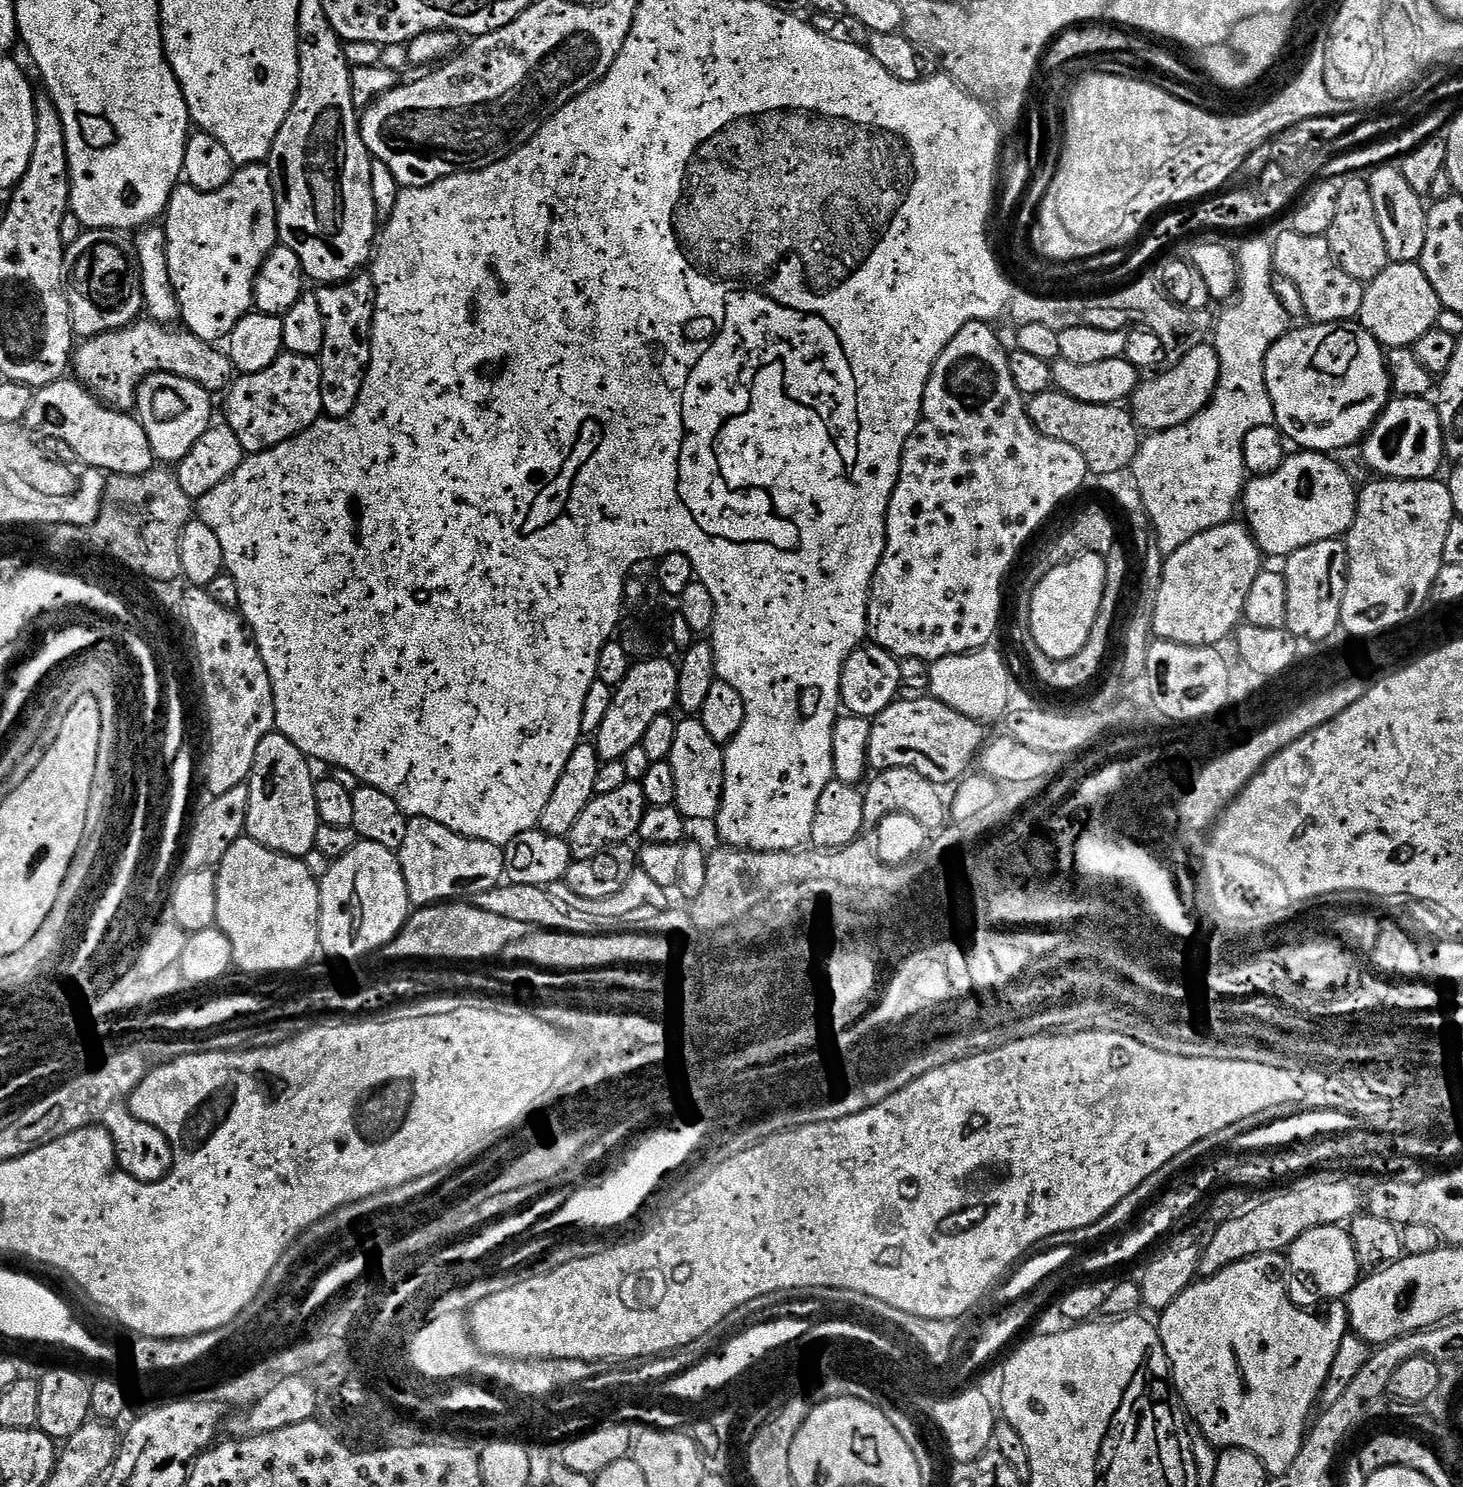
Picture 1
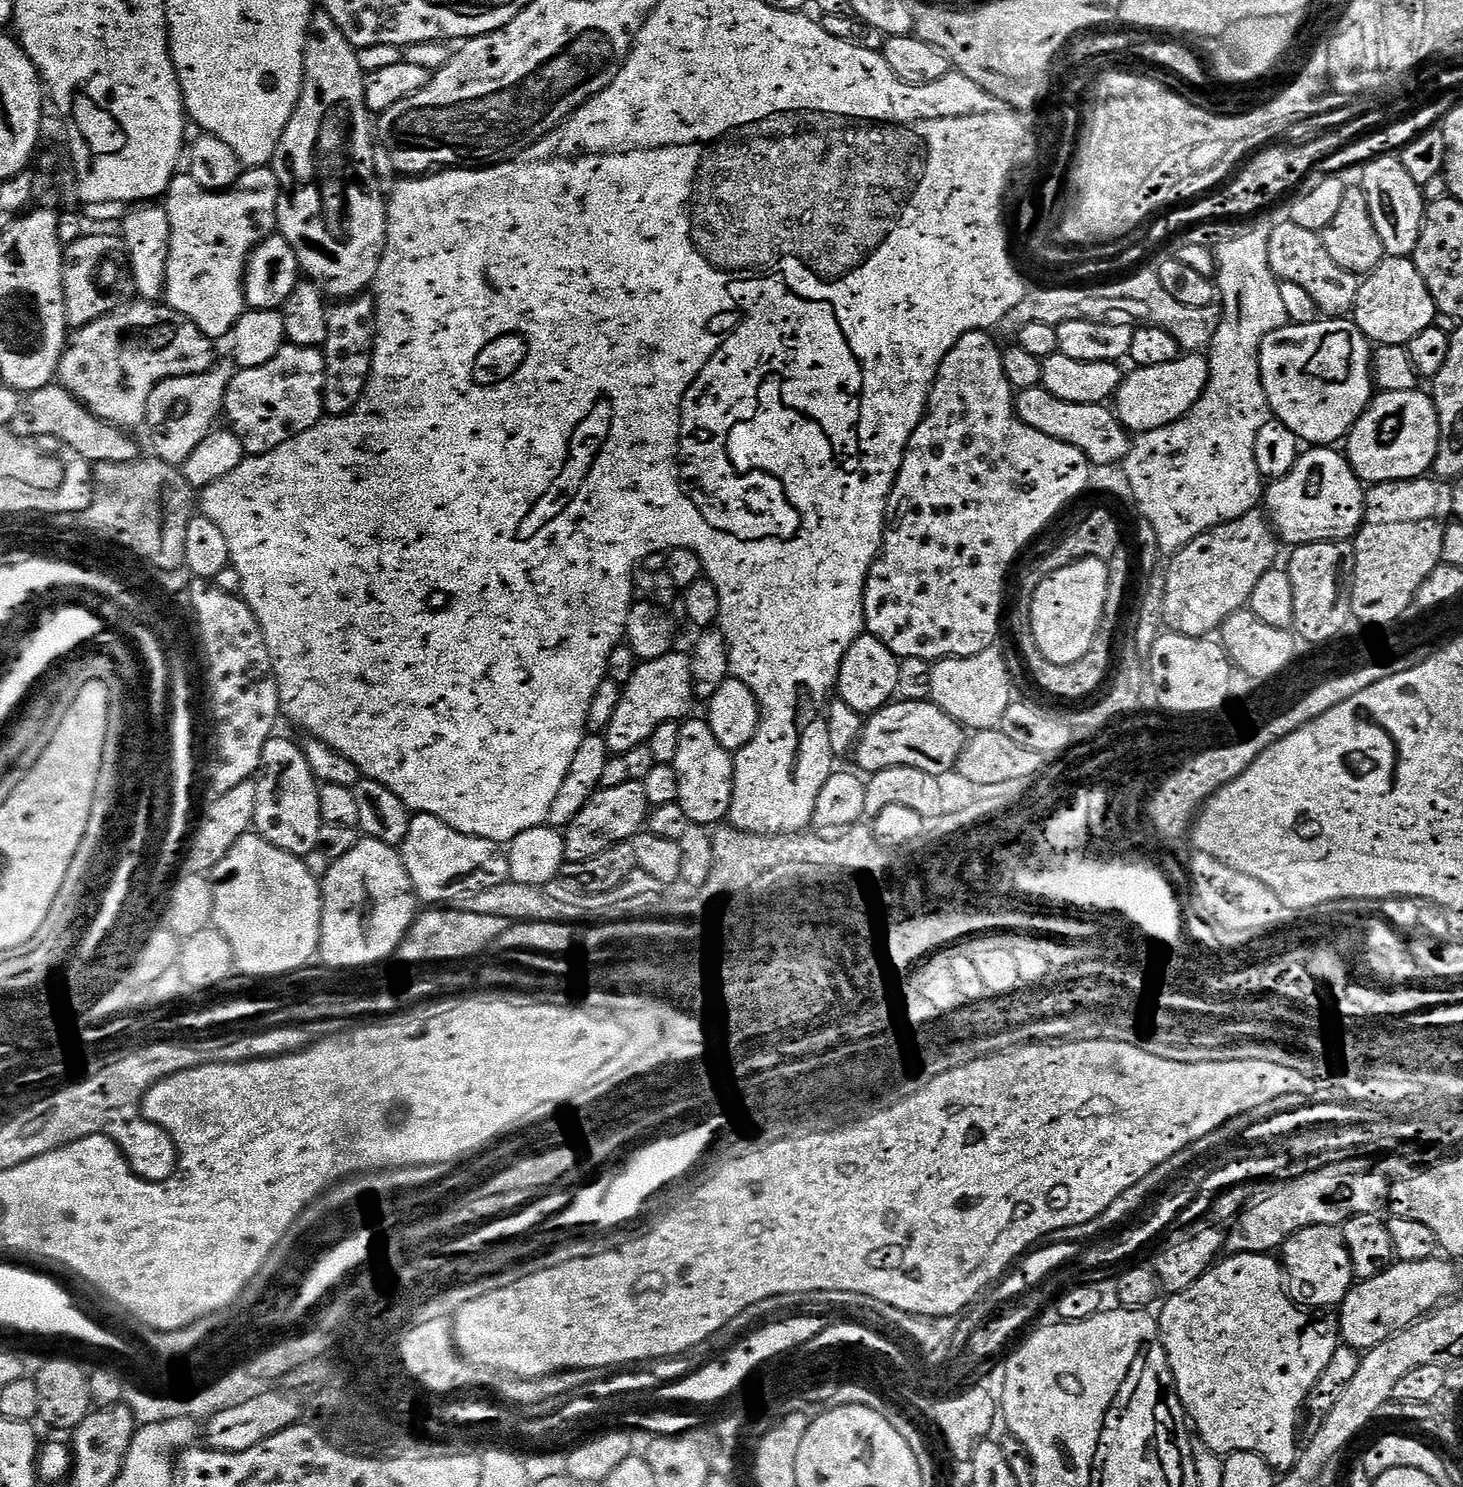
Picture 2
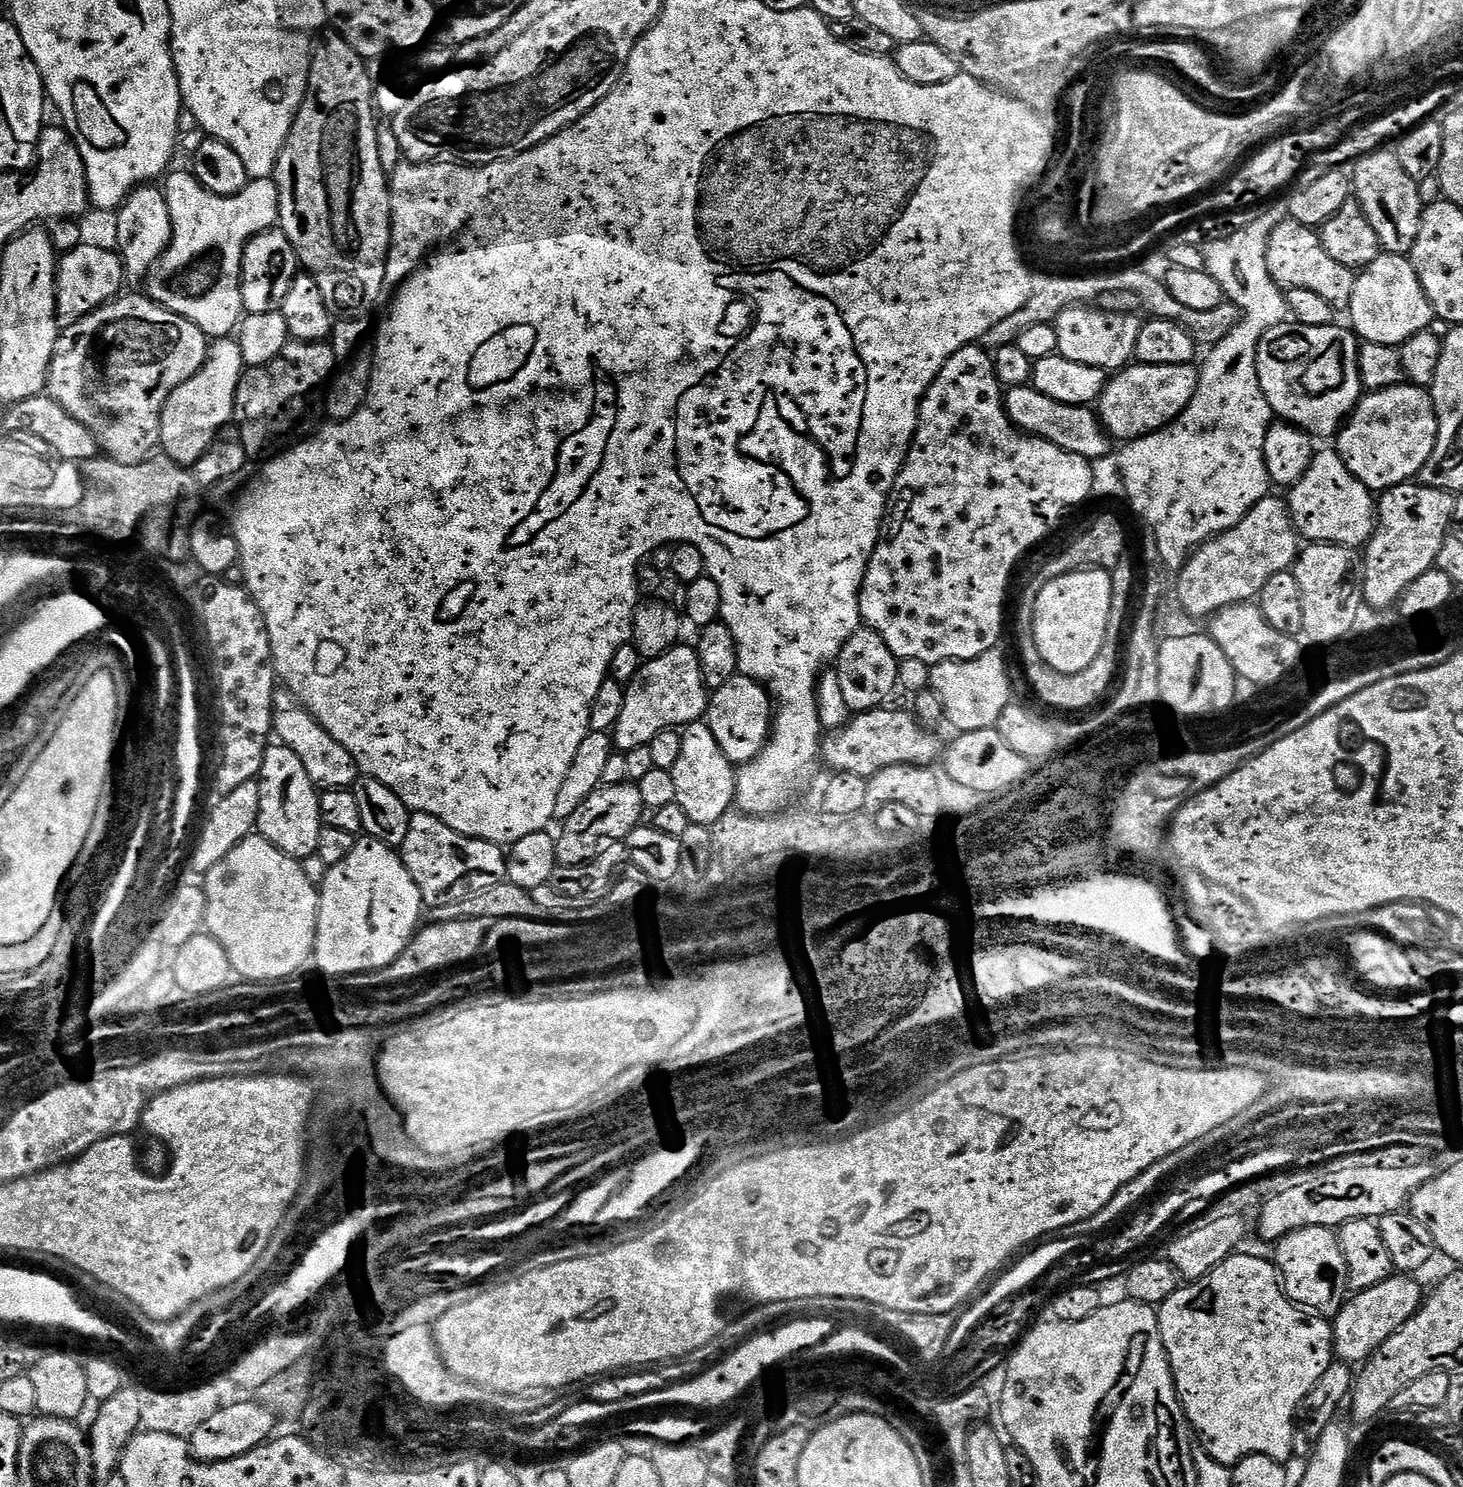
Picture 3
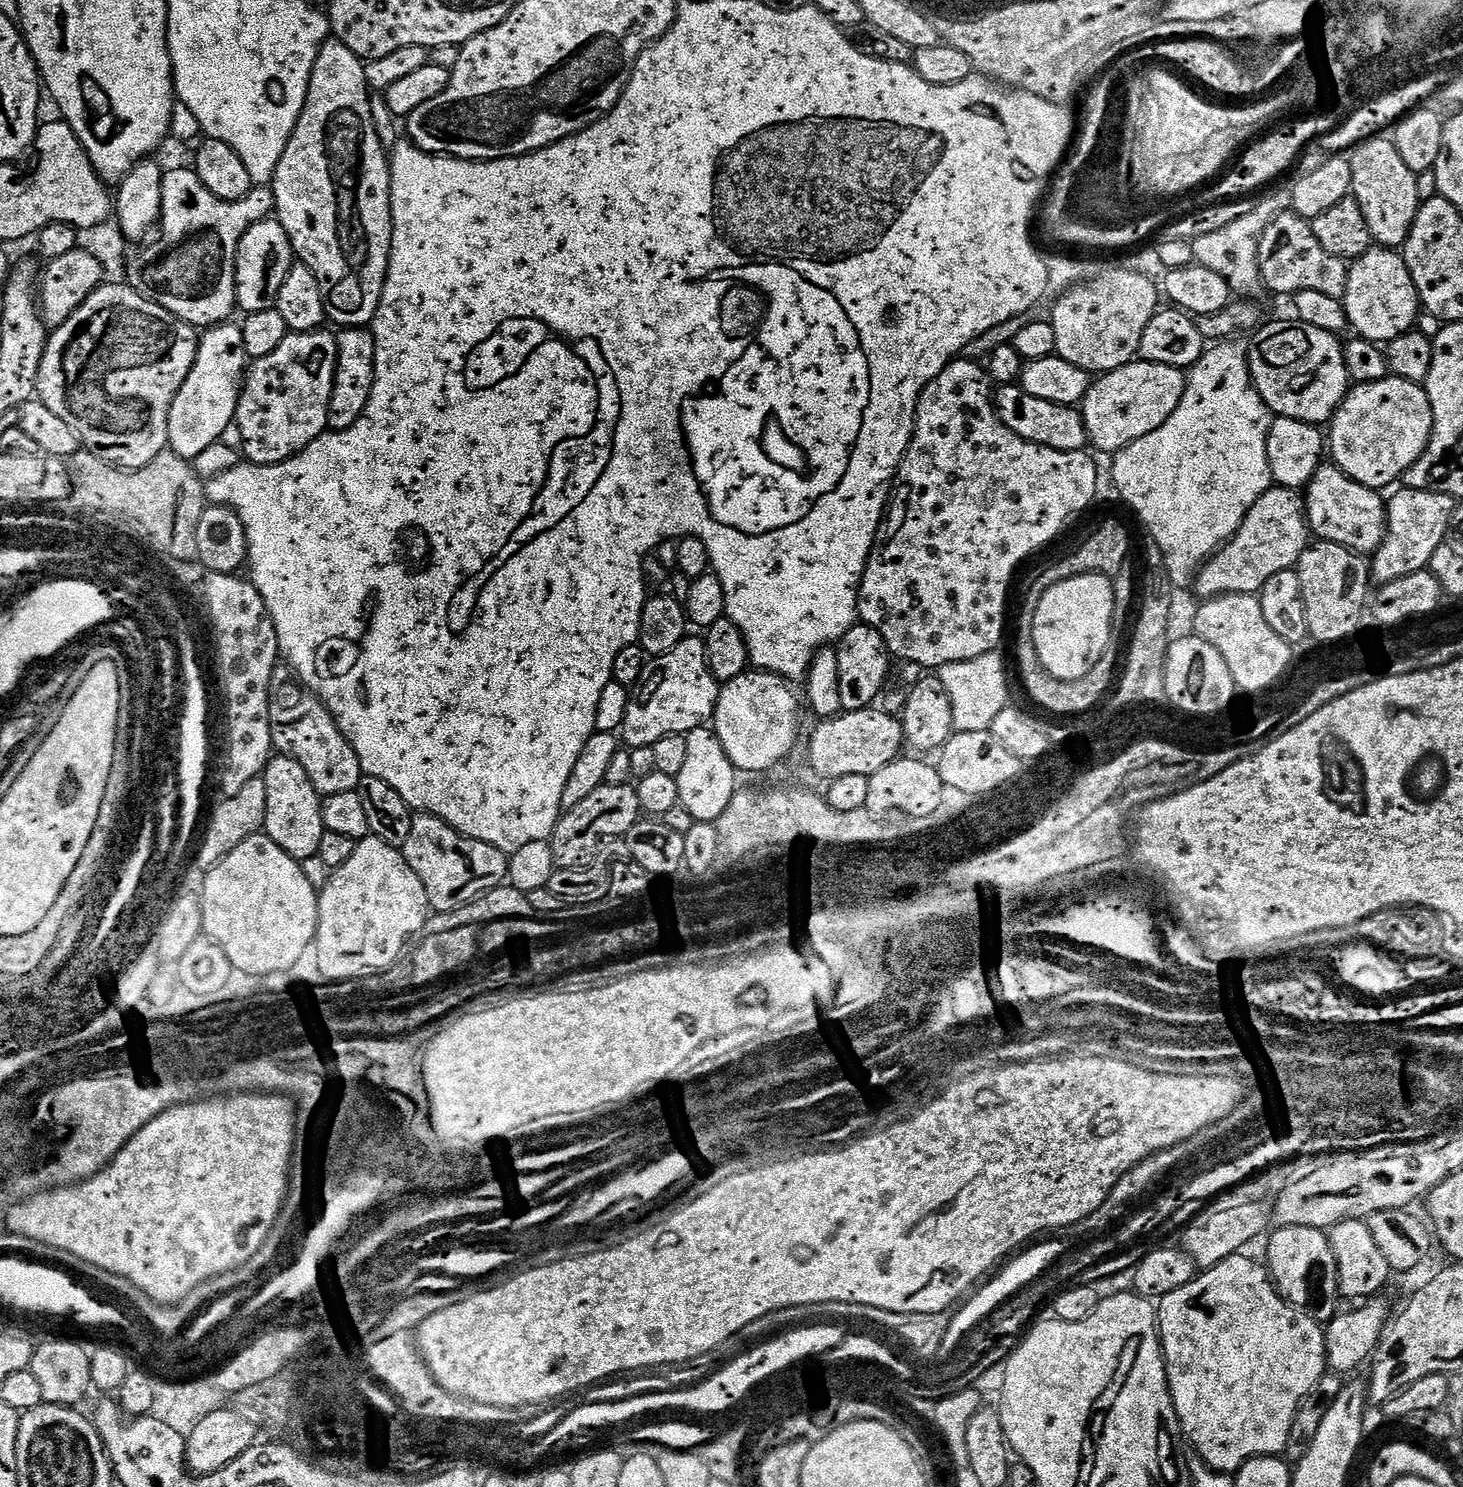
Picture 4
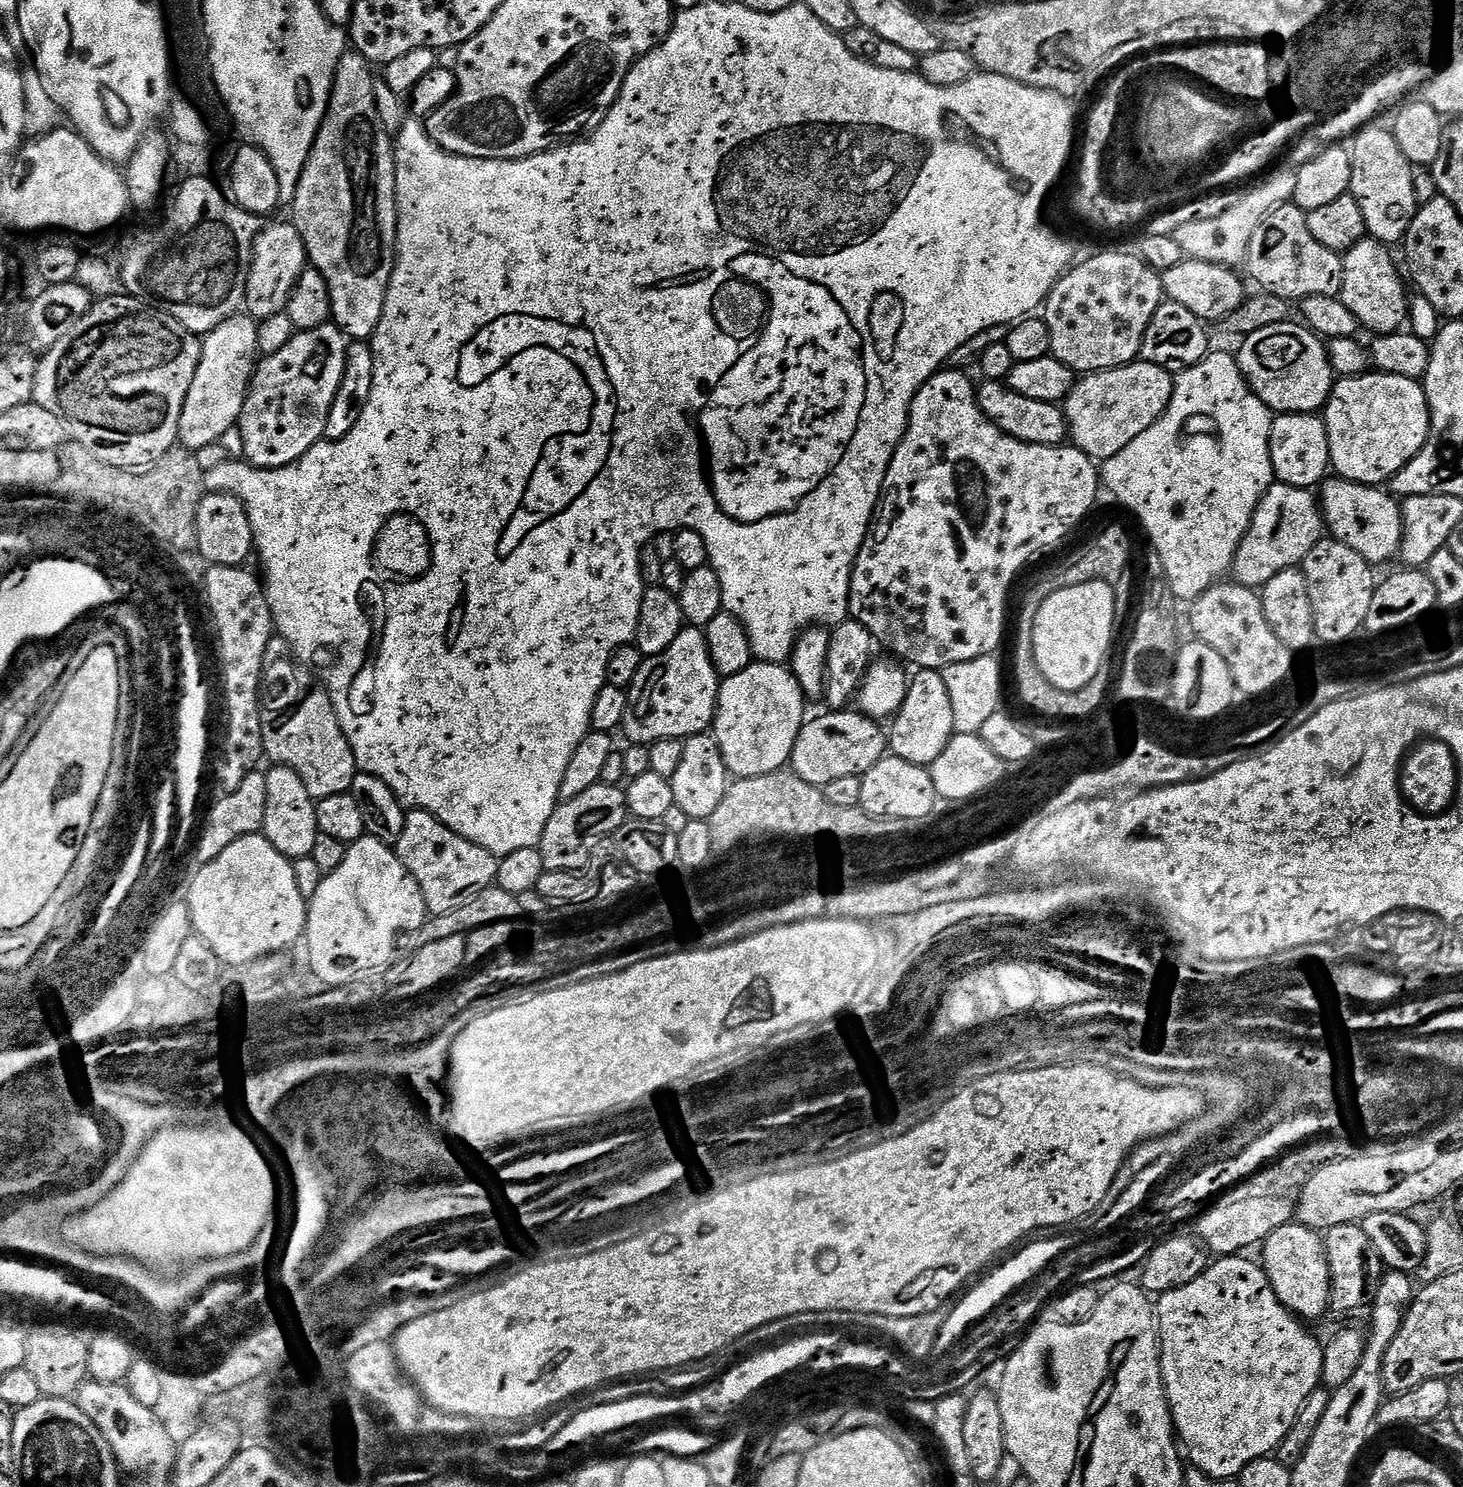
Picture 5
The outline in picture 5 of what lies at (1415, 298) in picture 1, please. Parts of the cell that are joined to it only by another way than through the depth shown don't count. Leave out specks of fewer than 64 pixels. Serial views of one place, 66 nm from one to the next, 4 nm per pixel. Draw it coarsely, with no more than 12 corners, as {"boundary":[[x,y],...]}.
{"boundary":[[1380,241],[1343,253],[1338,299],[1361,329],[1401,331],[1410,292]]}

